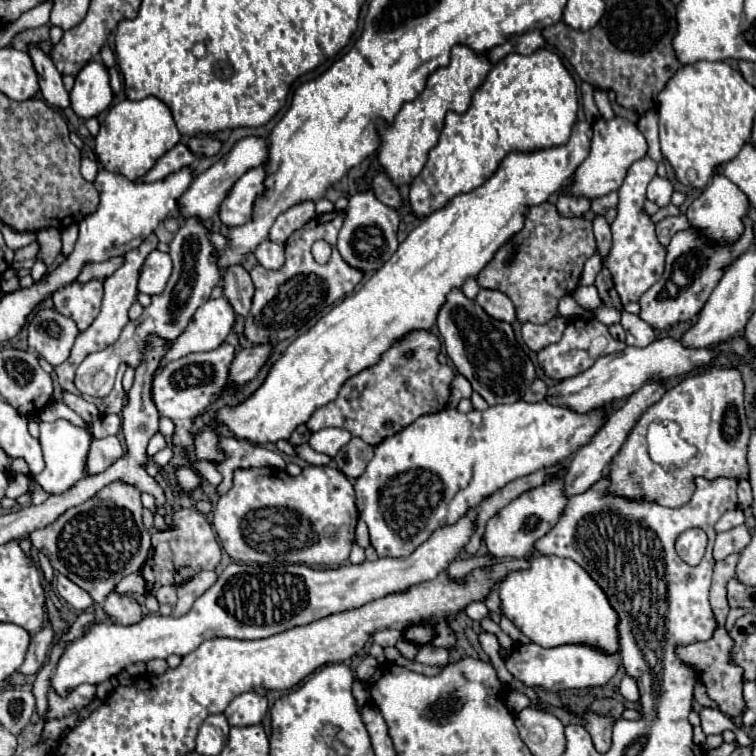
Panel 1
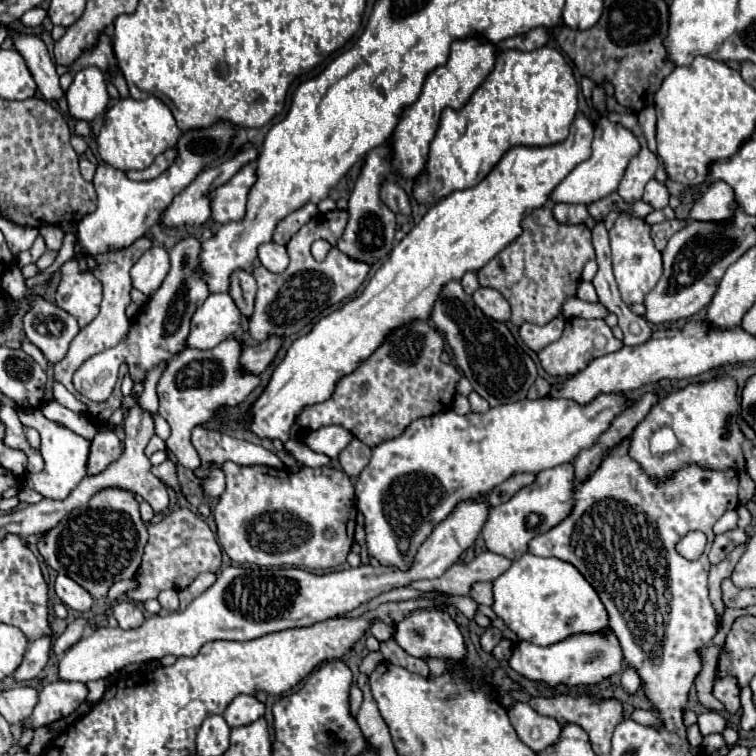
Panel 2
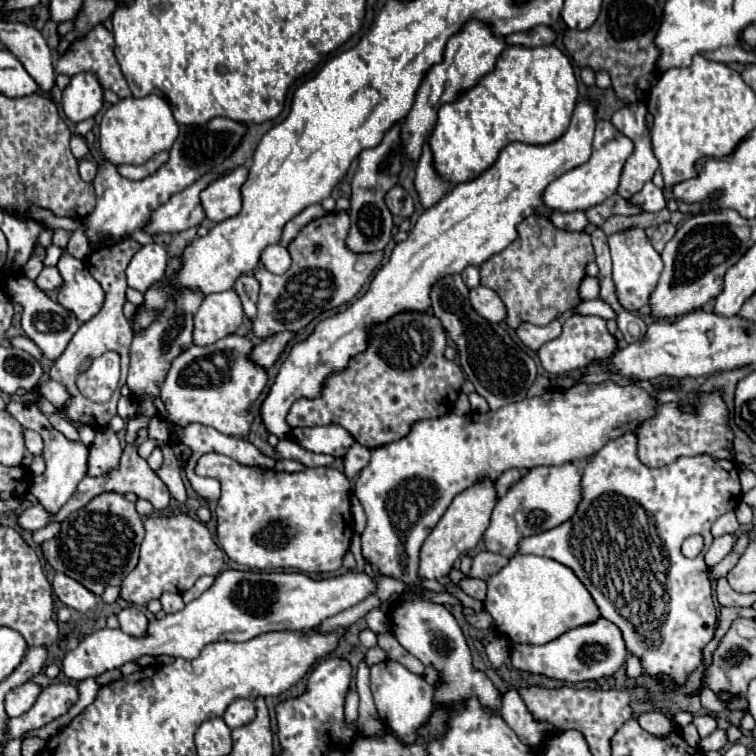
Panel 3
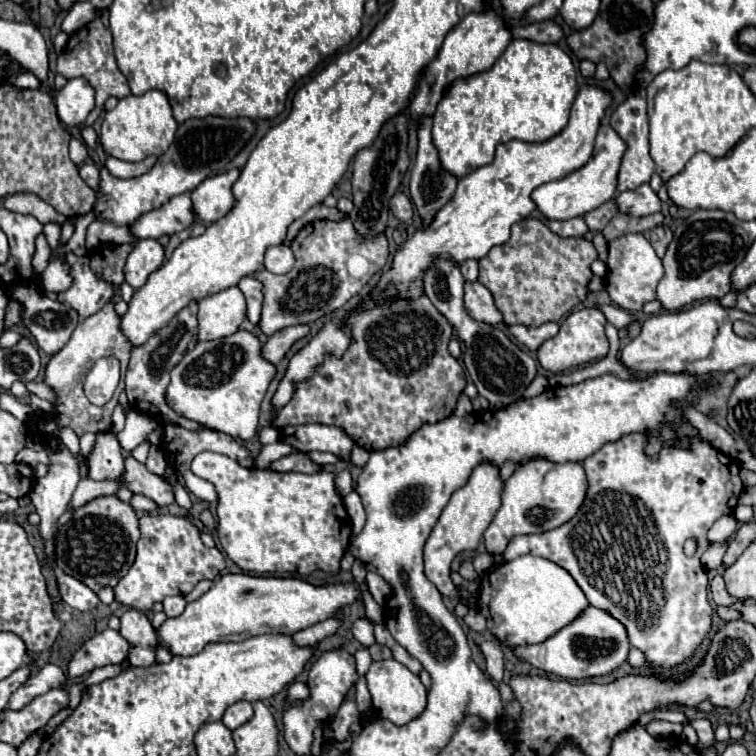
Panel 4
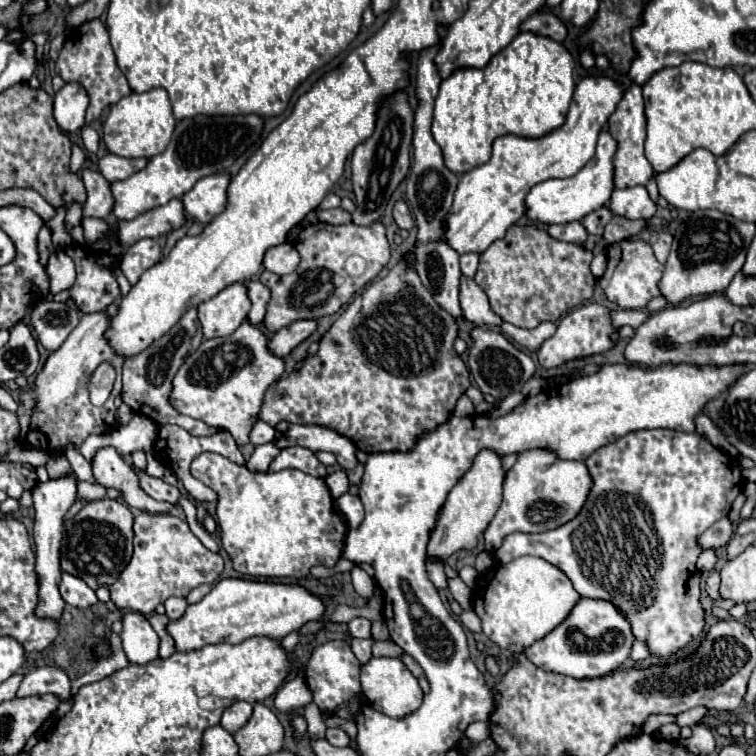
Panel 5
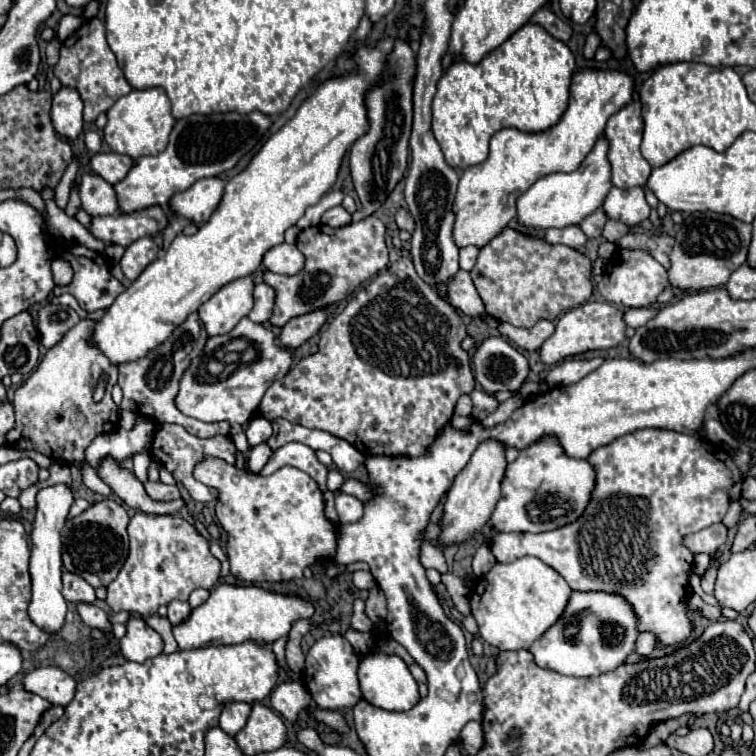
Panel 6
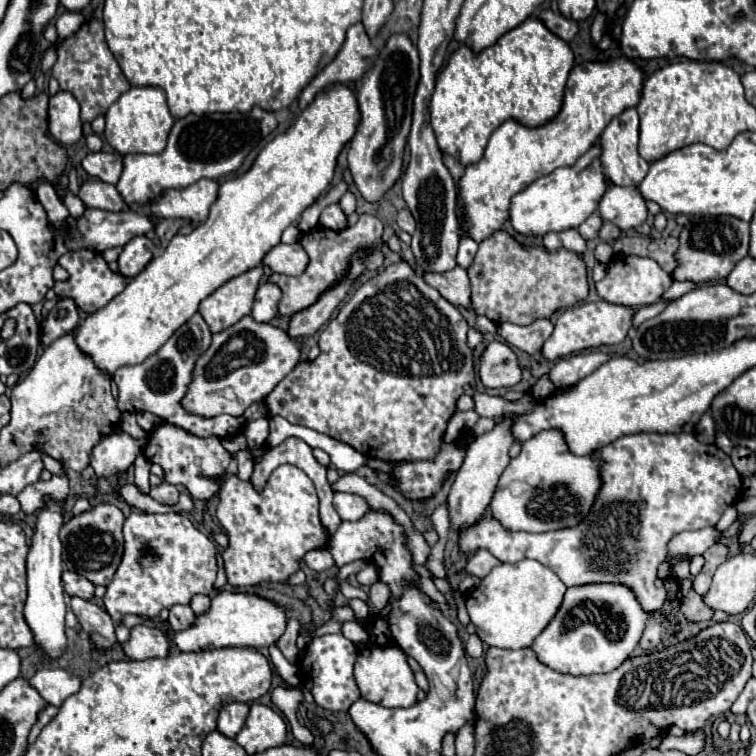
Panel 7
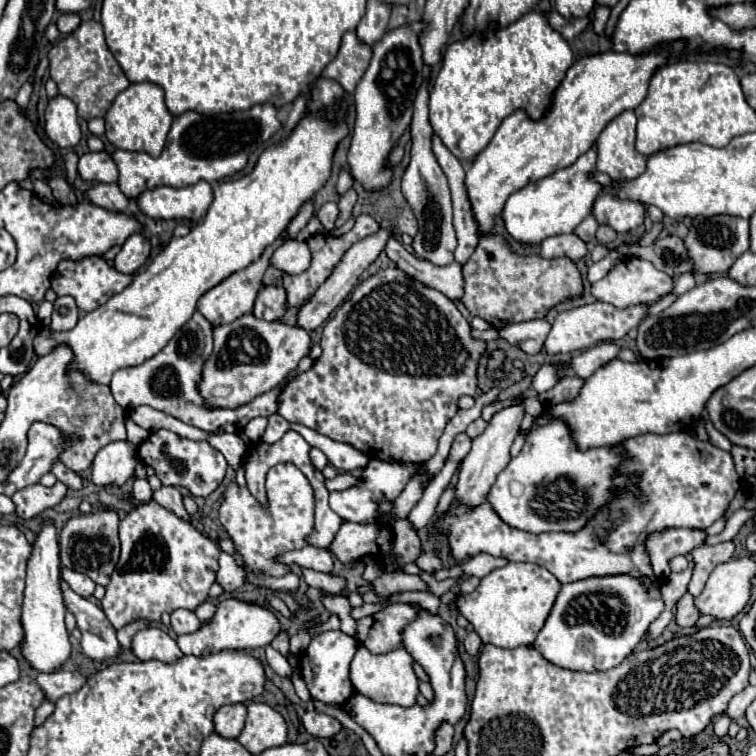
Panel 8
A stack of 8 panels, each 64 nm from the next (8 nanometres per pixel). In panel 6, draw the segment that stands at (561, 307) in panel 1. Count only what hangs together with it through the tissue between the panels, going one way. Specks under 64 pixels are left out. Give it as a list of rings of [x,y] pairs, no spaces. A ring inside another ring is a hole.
[[[628,308],[624,312],[624,322],[632,328],[638,328],[638,326],[644,326],[650,318],[654,318],[654,314],[656,314],[656,308],[638,308],[638,310]]]

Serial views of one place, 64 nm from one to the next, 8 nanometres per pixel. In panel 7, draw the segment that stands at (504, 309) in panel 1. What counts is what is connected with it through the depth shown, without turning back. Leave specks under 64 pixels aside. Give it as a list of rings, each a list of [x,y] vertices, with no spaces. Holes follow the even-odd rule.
[[[416,266],[414,270],[432,286],[436,288],[450,304],[454,306],[462,306],[466,310],[474,310],[472,308],[472,290],[470,290],[470,282],[468,282],[468,274],[464,268],[456,266],[454,270],[446,272],[446,274],[422,274]]]

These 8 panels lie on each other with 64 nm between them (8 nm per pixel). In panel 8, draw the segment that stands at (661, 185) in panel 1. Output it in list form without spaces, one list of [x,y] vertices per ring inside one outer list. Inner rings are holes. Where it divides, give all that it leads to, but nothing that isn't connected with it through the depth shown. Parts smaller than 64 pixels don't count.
[[[602,192],[596,202],[592,214],[598,218],[600,224],[612,226],[616,232],[630,232],[644,222],[644,206],[640,202],[618,198],[616,192]]]

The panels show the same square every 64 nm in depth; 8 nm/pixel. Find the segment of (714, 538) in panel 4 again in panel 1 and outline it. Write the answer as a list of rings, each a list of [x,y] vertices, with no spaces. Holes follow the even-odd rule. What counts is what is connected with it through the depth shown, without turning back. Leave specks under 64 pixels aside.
[[[734,508],[734,510],[728,510],[718,522],[716,522],[716,532],[724,532],[724,530],[730,530],[734,526],[740,526],[744,524],[744,512],[740,508]]]

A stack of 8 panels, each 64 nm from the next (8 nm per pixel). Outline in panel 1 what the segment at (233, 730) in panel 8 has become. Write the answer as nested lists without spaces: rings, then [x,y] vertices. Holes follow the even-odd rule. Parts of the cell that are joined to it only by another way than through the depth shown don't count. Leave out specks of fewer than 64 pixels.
[[[256,692],[236,696],[224,710],[230,726],[254,726],[260,724],[268,710],[268,698]]]

